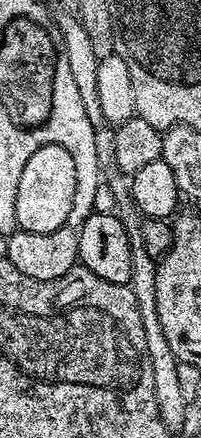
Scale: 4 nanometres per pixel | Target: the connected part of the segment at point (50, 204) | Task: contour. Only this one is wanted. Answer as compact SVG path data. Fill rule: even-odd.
M49 143L27 160L16 190L16 222L22 232L45 234L66 227L75 196L75 160L66 147Z

